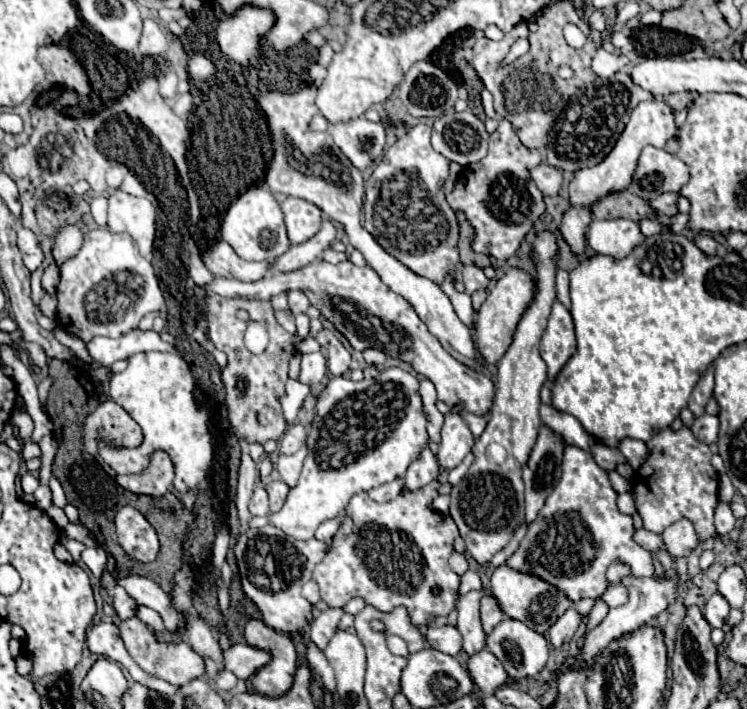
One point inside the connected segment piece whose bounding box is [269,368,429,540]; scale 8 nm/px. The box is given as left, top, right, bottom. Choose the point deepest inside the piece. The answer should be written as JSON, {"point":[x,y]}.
{"point":[364,434]}

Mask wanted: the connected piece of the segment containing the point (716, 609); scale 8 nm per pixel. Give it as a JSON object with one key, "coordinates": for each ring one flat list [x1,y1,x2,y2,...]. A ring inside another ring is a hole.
{"coordinates":[[713,594,703,608,703,616,713,628,721,628,727,620,727,614,729,614,729,604,721,594]]}

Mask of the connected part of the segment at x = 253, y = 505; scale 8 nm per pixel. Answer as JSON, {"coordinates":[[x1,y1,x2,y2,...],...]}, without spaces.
{"coordinates":[[261,484,255,486,255,492,251,496,251,502,249,502,249,512,253,516,267,516,269,514,269,500,267,500,267,492]]}

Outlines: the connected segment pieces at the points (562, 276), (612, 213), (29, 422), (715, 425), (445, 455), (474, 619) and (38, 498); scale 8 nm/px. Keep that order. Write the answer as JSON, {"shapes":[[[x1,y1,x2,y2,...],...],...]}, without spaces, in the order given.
{"shapes":[[[557,270,555,274,555,300,563,302,563,306,569,310,571,300,569,300,569,272,567,270]],[[629,190,609,194,593,206,593,218,629,218,633,222,653,218,657,210,651,210,649,200,631,194]],[[12,413,10,416,9,423,12,426,16,426,19,430,19,436,22,440,27,440,31,437,33,429,34,429,34,423,32,418,27,414,24,413]],[[703,414,701,418,695,418,691,432,695,434,695,438,699,438,699,442,713,444,717,442,717,434,719,434,719,418,711,414]],[[455,404,445,414,445,422,441,428,441,444,437,450,437,462,451,470,471,452,475,438,463,420,463,406]],[[475,590,459,596,457,600,457,612,459,612,457,628,463,636,463,652,467,656,477,654,479,650,485,648,487,634,483,632,479,620,479,600,481,600,481,592]],[[39,486,37,490,35,490,35,506,39,508,39,510,49,510,49,506,51,506,51,490,49,490,49,486]]]}

